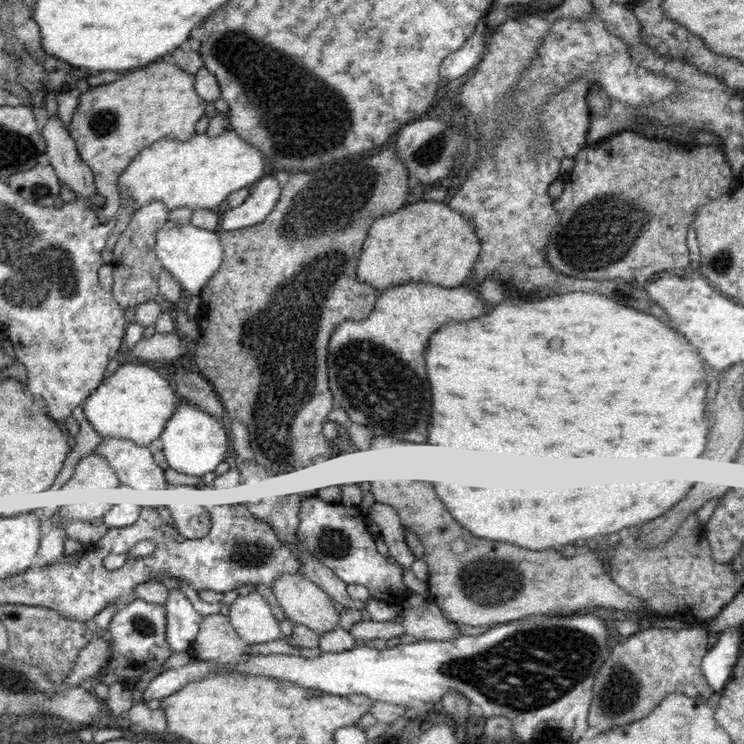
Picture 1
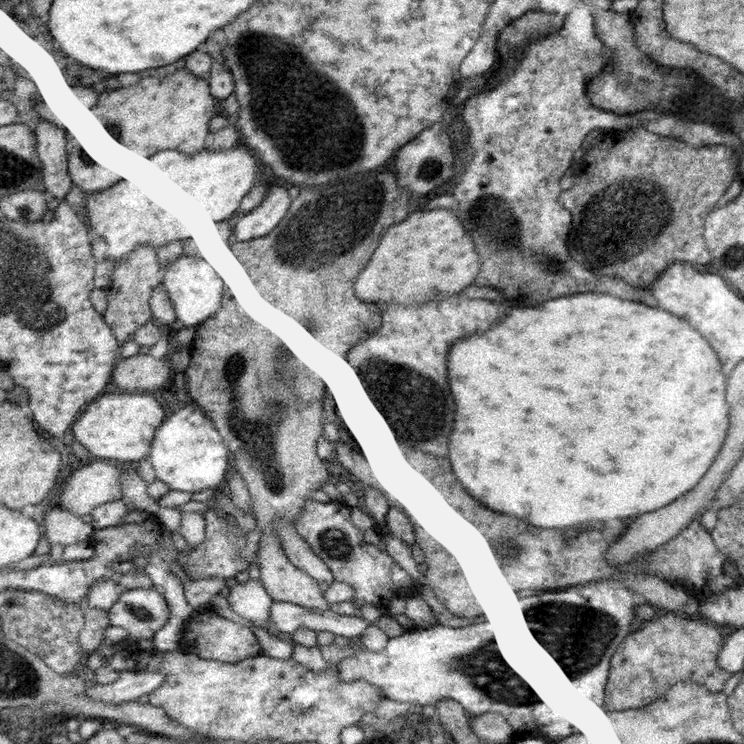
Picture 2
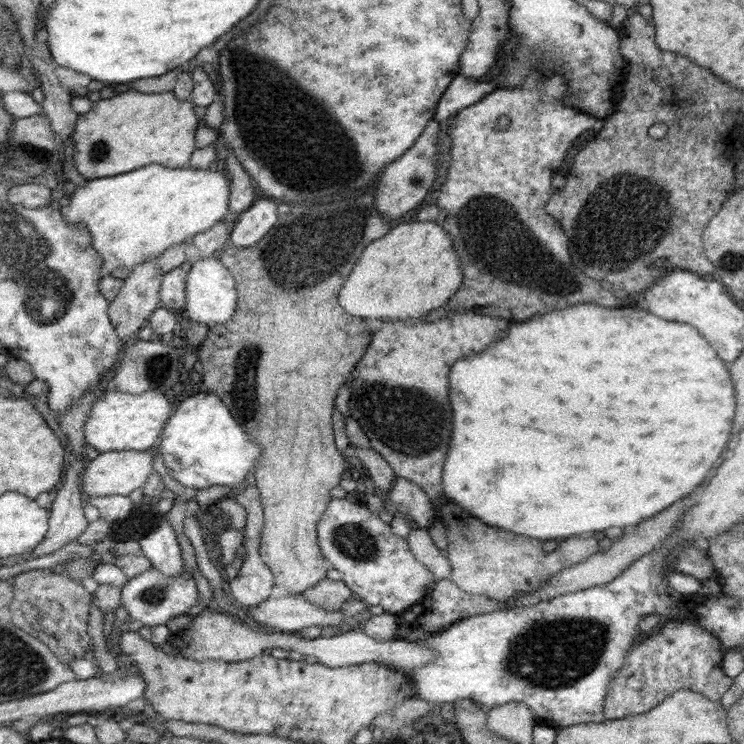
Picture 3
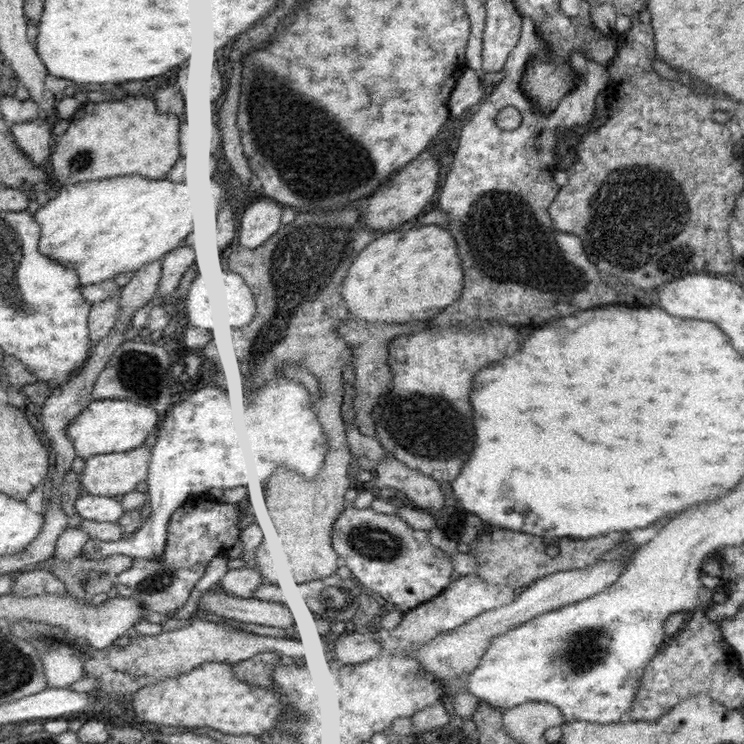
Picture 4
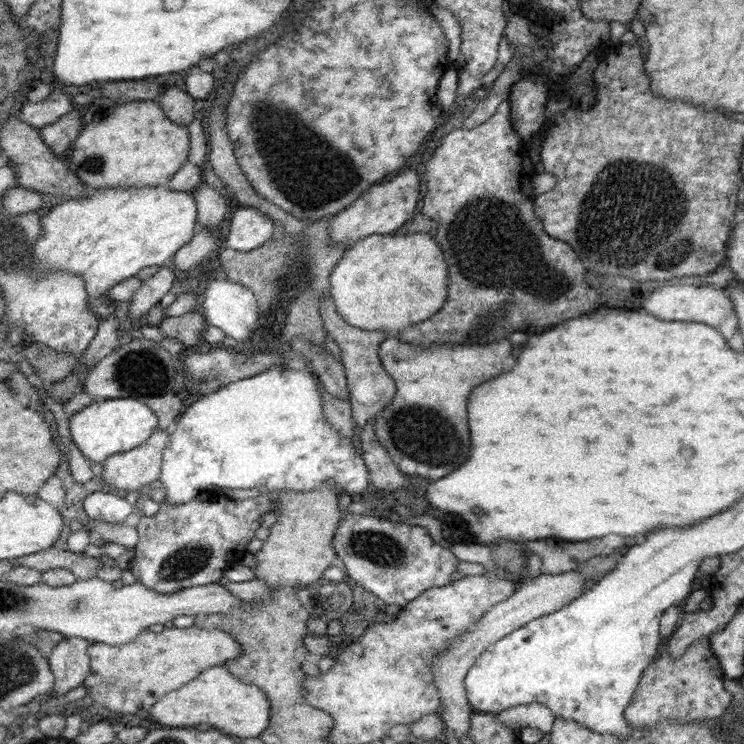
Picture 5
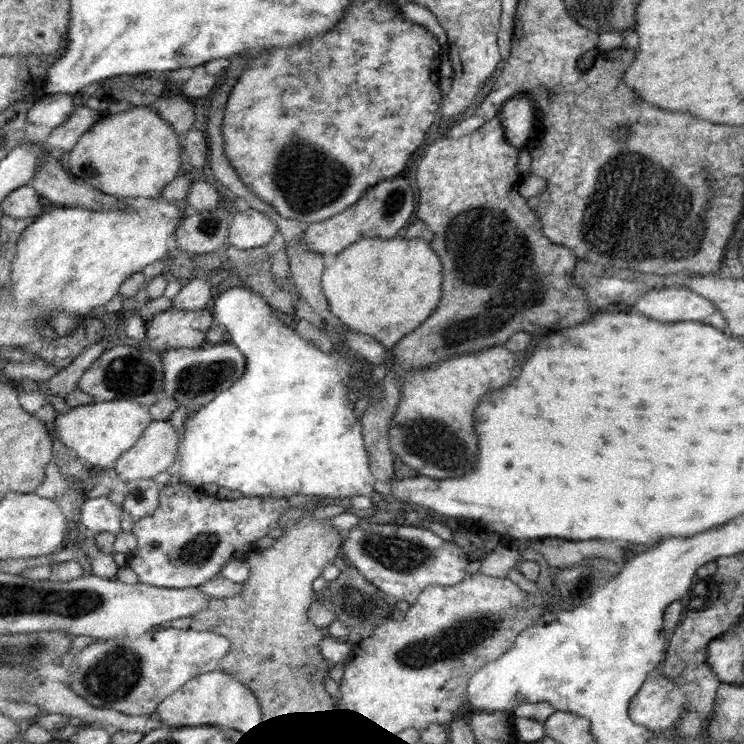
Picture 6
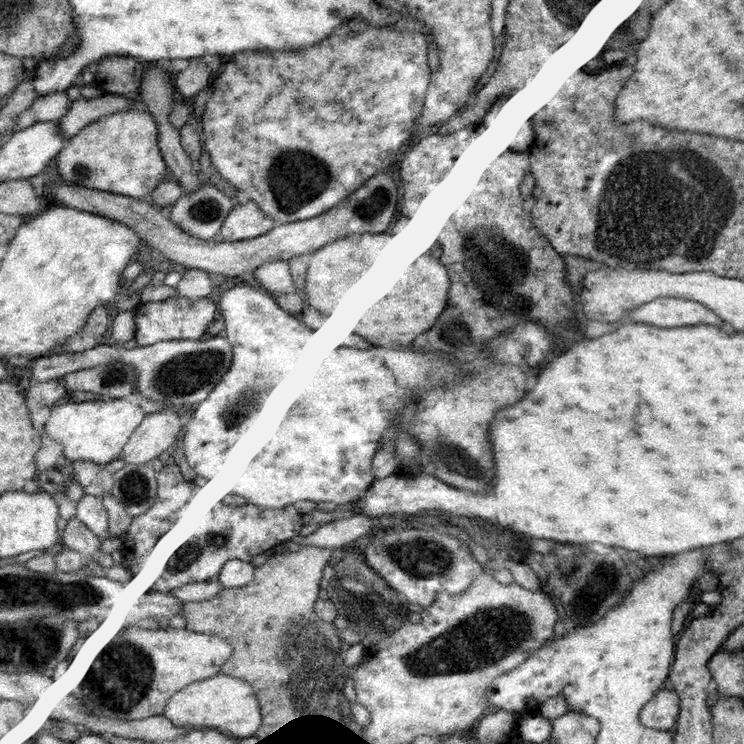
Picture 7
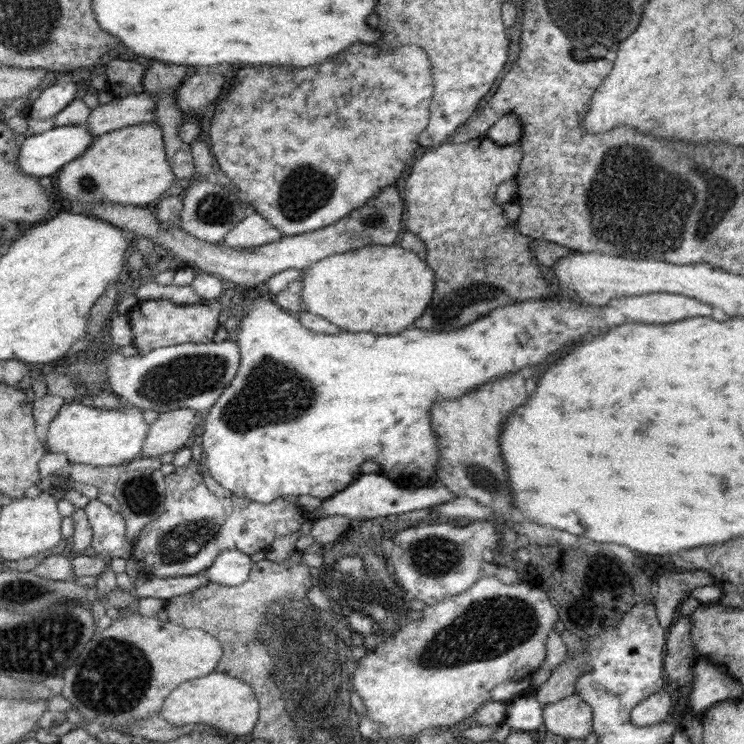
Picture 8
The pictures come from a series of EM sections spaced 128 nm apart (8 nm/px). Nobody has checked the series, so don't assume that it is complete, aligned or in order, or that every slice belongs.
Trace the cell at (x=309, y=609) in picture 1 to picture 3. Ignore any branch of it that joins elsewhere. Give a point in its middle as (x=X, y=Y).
(x=278, y=365)

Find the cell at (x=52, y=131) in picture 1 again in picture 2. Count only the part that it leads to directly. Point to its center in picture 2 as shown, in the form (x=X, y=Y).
(x=50, y=141)

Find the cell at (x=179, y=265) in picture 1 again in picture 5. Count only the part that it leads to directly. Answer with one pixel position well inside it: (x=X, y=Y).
(x=231, y=307)

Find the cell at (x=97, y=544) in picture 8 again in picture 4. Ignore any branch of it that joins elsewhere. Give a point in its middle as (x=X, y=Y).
(x=94, y=508)

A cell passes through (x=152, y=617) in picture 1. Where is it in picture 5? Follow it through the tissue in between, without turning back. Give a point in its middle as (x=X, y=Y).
(x=184, y=547)

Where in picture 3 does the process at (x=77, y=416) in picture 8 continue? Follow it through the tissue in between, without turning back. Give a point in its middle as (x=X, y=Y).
(x=118, y=422)

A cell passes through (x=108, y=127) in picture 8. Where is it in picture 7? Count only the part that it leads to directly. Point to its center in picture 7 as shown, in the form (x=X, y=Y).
(x=85, y=112)

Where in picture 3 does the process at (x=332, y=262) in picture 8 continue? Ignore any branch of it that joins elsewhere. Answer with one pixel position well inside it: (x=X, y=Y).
(x=413, y=270)

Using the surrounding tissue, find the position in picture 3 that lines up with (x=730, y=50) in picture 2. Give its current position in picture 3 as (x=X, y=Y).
(x=724, y=55)

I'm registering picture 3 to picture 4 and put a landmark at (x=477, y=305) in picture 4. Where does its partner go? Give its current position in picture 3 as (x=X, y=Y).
(x=468, y=307)

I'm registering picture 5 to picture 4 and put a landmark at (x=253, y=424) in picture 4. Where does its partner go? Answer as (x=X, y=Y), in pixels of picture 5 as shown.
(x=249, y=425)

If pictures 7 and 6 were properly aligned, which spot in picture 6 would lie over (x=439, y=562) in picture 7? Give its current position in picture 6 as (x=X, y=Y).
(x=435, y=559)

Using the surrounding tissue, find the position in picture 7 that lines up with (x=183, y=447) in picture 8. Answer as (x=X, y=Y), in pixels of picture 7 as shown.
(x=176, y=441)

